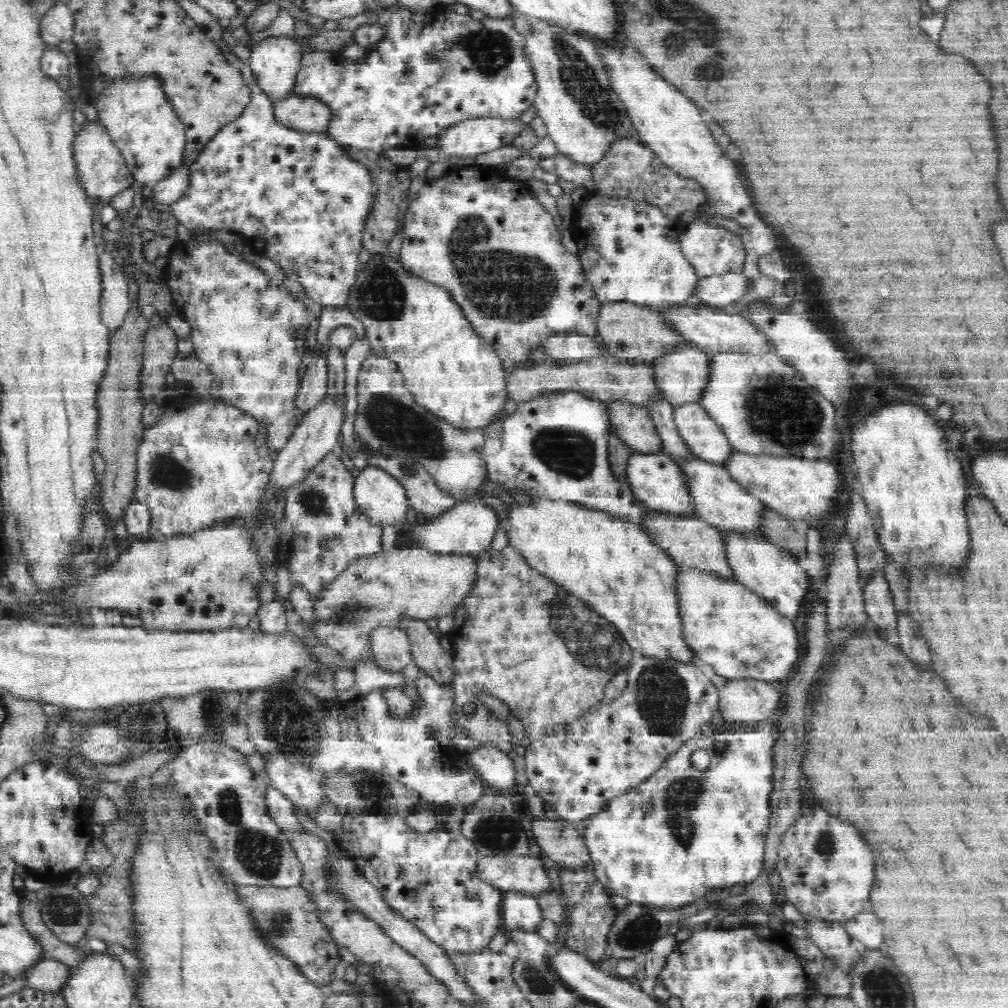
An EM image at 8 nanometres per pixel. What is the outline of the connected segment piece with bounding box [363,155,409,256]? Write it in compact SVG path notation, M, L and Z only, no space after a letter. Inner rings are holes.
M385 155L378 162L381 169L375 179L380 188L380 198L373 206L363 236L363 248L371 256L388 254L388 244L396 234L398 207L403 195L409 190L409 179L403 175L403 169L392 163Z

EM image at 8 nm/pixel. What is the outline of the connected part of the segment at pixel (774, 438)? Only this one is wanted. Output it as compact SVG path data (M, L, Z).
M722 353L713 355L712 370L710 375L710 384L708 384L708 389L704 392L704 398L699 402L708 413L710 417L718 421L722 425L722 429L727 434L730 442L734 445L734 449L737 452L747 453L750 455L773 455L780 457L788 456L798 456L805 457L808 459L832 459L834 452L841 448L838 446L838 430L837 430L837 412L835 405L830 403L826 398L823 398L819 393L818 389L807 384L797 368L794 368L791 364L788 364L783 356L778 353L768 353L756 356L750 356L745 354L732 354L732 353Z

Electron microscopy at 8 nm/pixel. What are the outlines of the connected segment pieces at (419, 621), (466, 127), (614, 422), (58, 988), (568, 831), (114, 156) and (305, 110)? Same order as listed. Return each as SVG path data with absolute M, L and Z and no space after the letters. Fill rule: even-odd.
M400 614L398 626L406 633L411 655L420 668L440 684L452 681L452 655L438 641L439 634L432 632L424 618Z
M476 116L476 118L450 125L445 130L445 134L435 138L434 144L444 157L449 155L470 157L512 145L521 132L528 127L530 127L529 124L522 122L520 116Z
M622 402L610 403L608 406L610 408L611 425L616 427L616 433L626 444L630 445L630 448L642 455L664 453L664 446L658 433L658 427L652 420L652 415L650 415L648 408Z
M44 959L25 974L27 986L44 992L62 992L73 973L73 967L54 959Z
M535 819L532 822L537 843L551 859L558 861L564 870L589 867L589 854L578 831L568 821Z
M85 119L84 122L82 128L74 132L72 157L74 157L76 175L78 175L78 187L84 192L90 207L94 209L98 206L111 205L114 198L134 188L136 184L134 175L126 164L126 158L116 146L115 140L109 135L106 125L100 119L96 122Z
M292 94L273 105L277 121L288 128L325 132L333 119L333 108L317 96Z

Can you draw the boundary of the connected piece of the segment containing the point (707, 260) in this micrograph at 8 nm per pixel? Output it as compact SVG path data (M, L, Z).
M690 221L680 236L680 246L684 256L694 265L702 278L720 276L726 272L743 272L746 249L744 249L738 235L725 227Z

